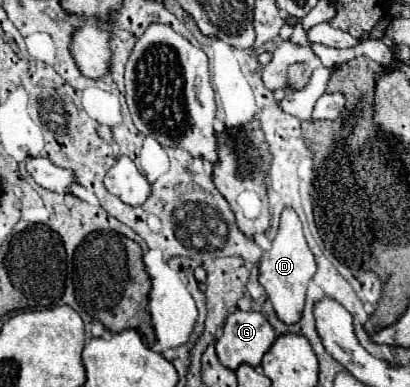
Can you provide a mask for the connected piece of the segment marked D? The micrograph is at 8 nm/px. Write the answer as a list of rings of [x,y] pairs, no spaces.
[[[287,209],[281,215],[281,227],[277,237],[273,239],[273,247],[267,253],[263,253],[263,261],[259,265],[259,283],[265,287],[267,297],[273,303],[275,313],[283,323],[295,325],[301,321],[307,281],[315,275],[315,271],[317,271],[315,257],[305,241],[301,221],[293,209]]]

